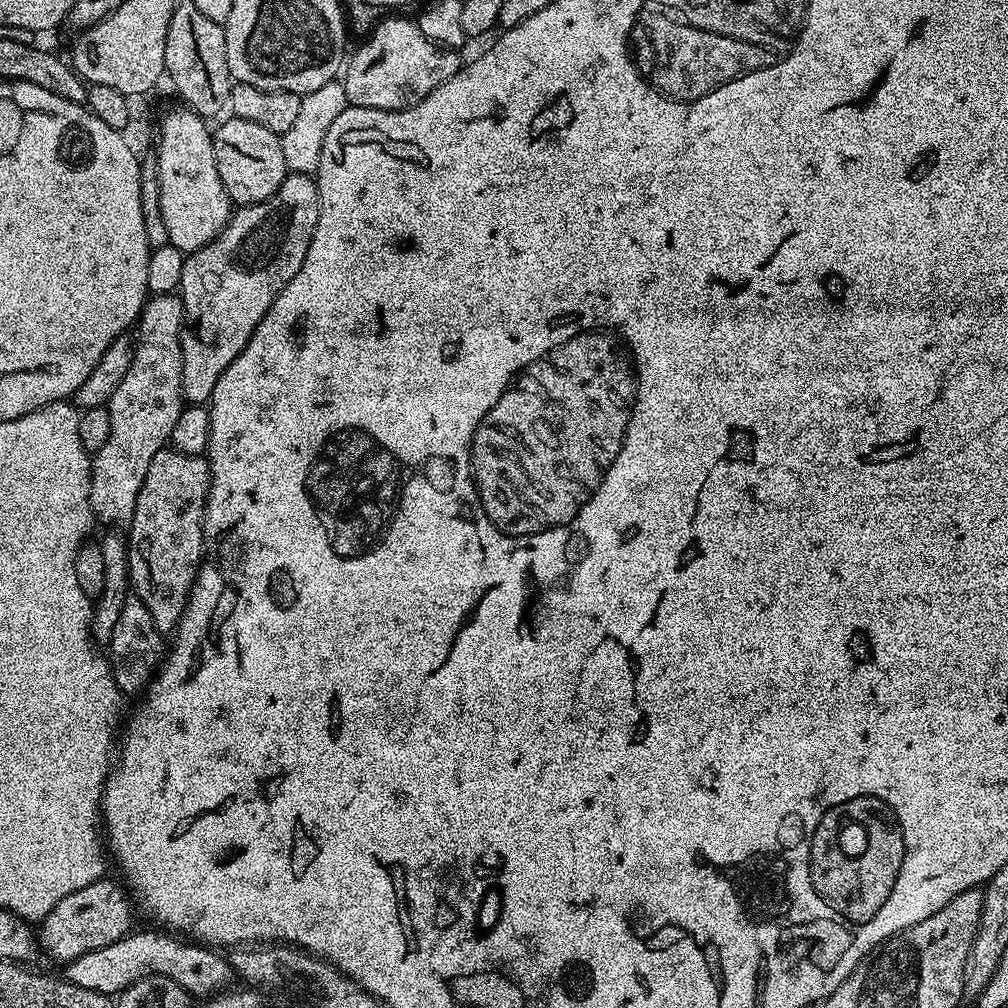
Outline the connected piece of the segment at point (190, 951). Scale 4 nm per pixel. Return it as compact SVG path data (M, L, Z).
M133 930L128 935L123 936L118 942L114 942L110 946L102 946L102 950L90 950L90 954L82 954L82 958L67 961L67 980L78 986L86 986L86 990L101 992L110 997L115 997L117 994L126 991L134 981L145 980L148 976L168 976L174 982L178 982L178 986L185 988L188 991L188 995L193 998L199 998L199 996L212 998L217 994L223 993L229 987L227 984L234 979L231 959L224 957L223 960L216 953L219 951L215 947L205 946L199 942L189 942L187 939L177 938L164 930L156 931L160 932L139 932L139 930Z

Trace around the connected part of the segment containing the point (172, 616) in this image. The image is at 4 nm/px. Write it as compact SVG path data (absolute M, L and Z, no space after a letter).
M165 446L150 458L150 470L142 482L132 522L126 532L128 546L128 579L131 591L150 610L154 626L162 634L172 634L182 618L196 580L196 569L204 554L204 505L208 502L208 462L204 456L182 454Z

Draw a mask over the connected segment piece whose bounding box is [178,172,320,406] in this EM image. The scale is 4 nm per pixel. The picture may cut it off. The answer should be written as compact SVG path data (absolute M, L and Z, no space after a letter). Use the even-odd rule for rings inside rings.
M293 172L274 195L260 204L237 207L227 226L212 241L185 255L178 295L184 302L184 329L180 335L182 390L189 405L211 401L222 370L238 358L274 298L302 270L319 213L315 179Z

